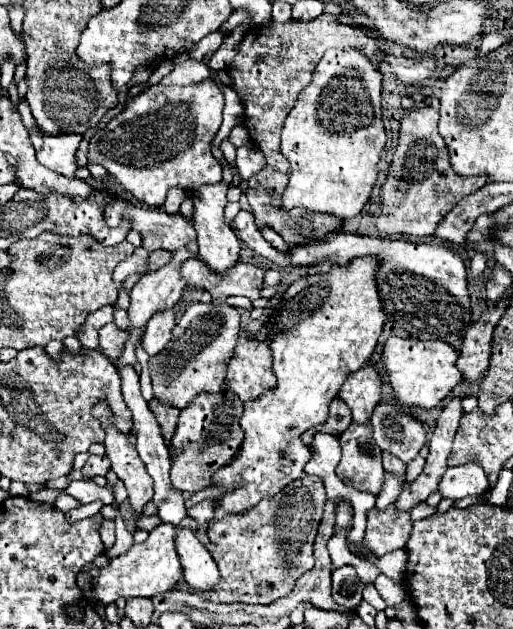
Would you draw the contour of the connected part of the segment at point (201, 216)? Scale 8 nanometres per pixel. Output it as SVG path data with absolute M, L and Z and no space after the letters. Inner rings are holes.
M217 183L217 185L203 187L201 193L195 193L193 205L195 205L193 223L195 223L195 231L197 231L199 257L213 273L223 275L225 271L229 271L229 269L233 269L237 265L239 253L241 253L239 239L235 237L233 229L229 227L229 223L223 217L223 207L227 205L227 185L225 183Z

